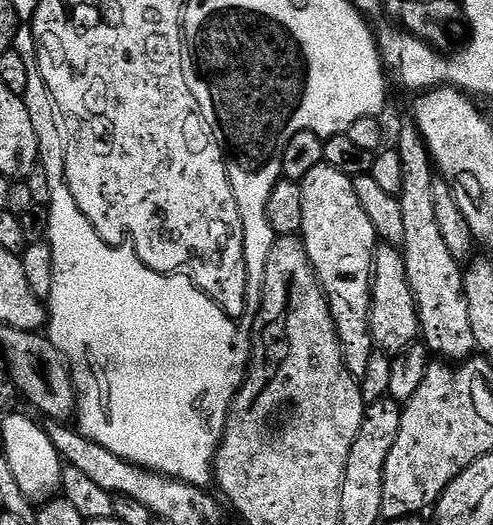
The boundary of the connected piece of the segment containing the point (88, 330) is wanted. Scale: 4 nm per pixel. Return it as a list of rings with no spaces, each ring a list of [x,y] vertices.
[[[22,28],[17,32],[16,50],[27,60],[27,92],[24,94],[27,116],[31,116],[31,124],[35,127],[35,136],[39,144],[40,169],[45,171],[49,178],[49,237],[47,239],[51,248],[51,260],[55,268],[55,276],[51,280],[51,292],[47,299],[47,337],[55,344],[55,348],[65,357],[69,364],[69,369],[73,376],[73,386],[77,389],[77,408],[75,411],[75,426],[81,431],[83,436],[95,440],[107,452],[115,452],[123,460],[132,462],[135,466],[141,466],[145,470],[151,470],[154,474],[164,474],[166,478],[177,478],[181,482],[186,482],[192,486],[202,488],[208,487],[215,478],[215,463],[217,461],[217,450],[221,446],[221,437],[225,435],[225,425],[229,419],[229,409],[233,407],[235,396],[241,391],[241,386],[245,382],[245,371],[249,369],[249,359],[251,357],[251,346],[241,335],[241,330],[234,319],[221,311],[220,306],[192,282],[186,275],[178,272],[175,274],[161,274],[157,270],[152,270],[137,257],[137,251],[132,248],[121,250],[120,245],[108,246],[99,236],[99,232],[83,216],[79,204],[75,204],[75,196],[71,196],[71,188],[65,179],[65,161],[67,160],[66,131],[63,129],[62,119],[59,117],[57,105],[53,102],[51,92],[43,80],[43,76],[37,67],[37,45],[33,39],[33,31],[29,28]]]

